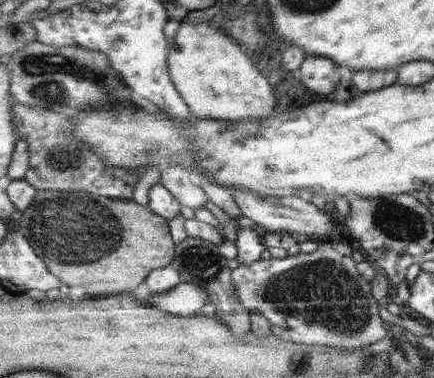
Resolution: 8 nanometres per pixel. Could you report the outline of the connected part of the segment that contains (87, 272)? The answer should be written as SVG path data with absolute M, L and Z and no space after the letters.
M41 190L39 196L33 201L33 204L24 212L16 227L20 233L24 234L24 237L30 242L30 245L34 248L36 255L46 263L49 271L52 274L56 274L64 284L68 286L82 286L86 288L88 294L96 294L96 296L104 296L104 294L116 294L116 292L126 292L126 290L134 290L138 288L152 270L156 268L166 268L168 264L172 264L175 260L177 244L170 234L170 226L168 226L168 220L159 216L156 212L153 212L148 205L140 206L136 204L132 199L112 199L108 196L100 196L91 194L84 191L46 191Z

